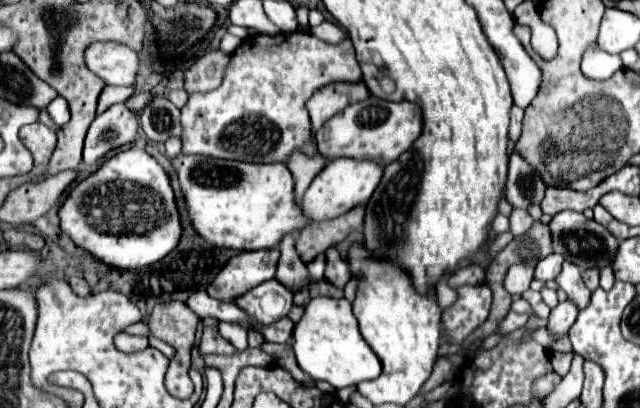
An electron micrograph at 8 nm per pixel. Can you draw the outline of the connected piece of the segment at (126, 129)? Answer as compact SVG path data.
M125 103L109 107L105 113L95 117L95 121L87 131L83 163L93 169L99 167L101 159L111 149L135 141L137 131L139 131L139 117L133 111L129 111Z

